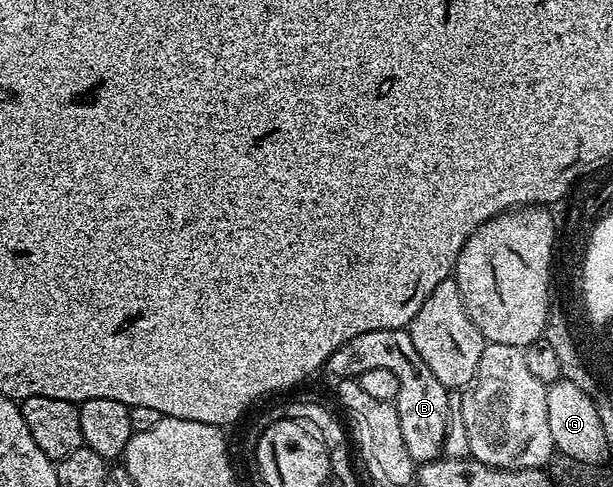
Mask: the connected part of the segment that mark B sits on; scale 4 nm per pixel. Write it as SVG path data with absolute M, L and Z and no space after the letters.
M409 329L377 330L364 332L348 340L326 361L325 369L341 375L342 366L351 366L351 371L361 372L368 368L388 368L396 376L398 391L394 407L400 416L400 432L404 436L404 445L408 447L408 456L416 464L431 462L434 458L443 457L444 436L448 424L448 396L447 390L436 375L424 364L420 352L412 345L412 336Z

